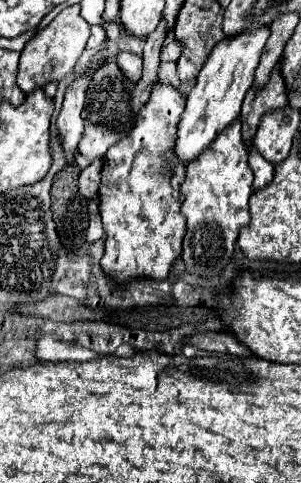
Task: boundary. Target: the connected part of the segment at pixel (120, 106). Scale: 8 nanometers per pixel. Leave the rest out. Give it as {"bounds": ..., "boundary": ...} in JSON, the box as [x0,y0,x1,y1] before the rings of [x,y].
{"bounds":[75,20,167,170],"boundary":[[[161,20],[157,30],[153,30],[153,34],[149,34],[147,42],[145,42],[145,52],[143,52],[143,78],[133,84],[127,82],[127,78],[123,76],[123,72],[119,70],[117,62],[113,58],[107,58],[95,72],[91,78],[91,84],[87,88],[87,100],[85,100],[85,110],[81,112],[81,118],[85,122],[85,130],[83,130],[83,138],[77,146],[77,154],[75,154],[75,162],[77,166],[83,170],[85,166],[89,166],[95,158],[103,158],[107,148],[113,146],[115,142],[119,142],[121,138],[125,138],[137,120],[137,112],[143,108],[143,104],[149,98],[151,86],[157,80],[157,68],[159,68],[159,54],[161,54],[161,46],[165,42],[167,36],[167,22]]]}

